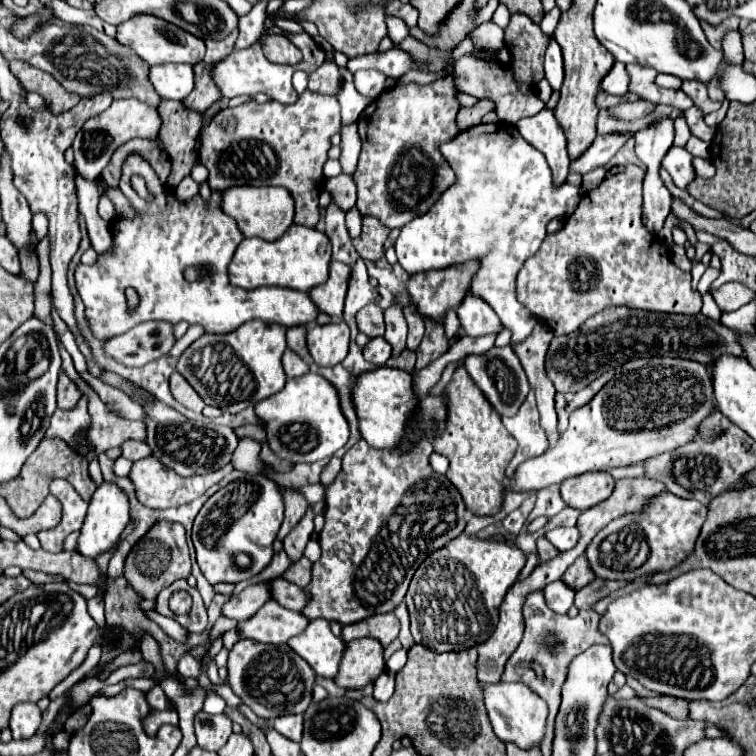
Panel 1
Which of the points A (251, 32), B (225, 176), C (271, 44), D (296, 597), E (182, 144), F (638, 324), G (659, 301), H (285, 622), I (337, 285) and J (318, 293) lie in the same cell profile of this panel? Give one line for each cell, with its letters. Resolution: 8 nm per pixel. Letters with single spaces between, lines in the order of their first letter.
A
B
C
D
E
F
G
H
I J

